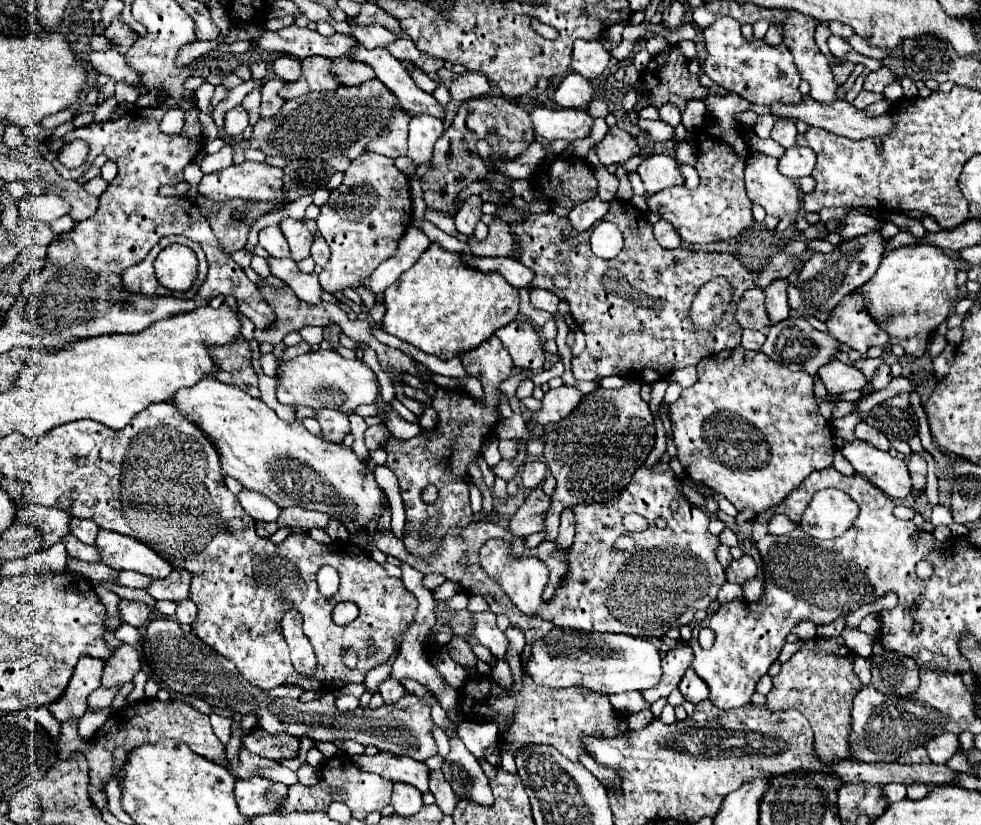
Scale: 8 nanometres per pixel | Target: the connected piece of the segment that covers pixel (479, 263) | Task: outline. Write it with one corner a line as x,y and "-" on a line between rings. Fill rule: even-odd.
462,253
462,259
466,263
470,263
472,267
480,269
480,271
498,271
500,275
506,277
506,281
512,287
524,287
530,289
532,279
534,279
534,271
530,267
524,267
518,259
510,259
510,257
474,257
468,253

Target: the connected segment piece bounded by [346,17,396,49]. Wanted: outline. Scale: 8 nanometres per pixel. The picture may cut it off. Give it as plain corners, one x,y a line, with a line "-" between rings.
348,17
346,19
348,25
352,27
352,35
356,39
360,39
360,43
366,47
366,49
376,49
376,47
386,47
388,43
396,41
396,35
380,25
358,25
358,23
352,23
352,19

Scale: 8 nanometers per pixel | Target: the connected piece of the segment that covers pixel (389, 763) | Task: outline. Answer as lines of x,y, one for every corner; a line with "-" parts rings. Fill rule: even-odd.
378,751
372,757
368,757
368,755
356,755
352,759
354,759
354,763
360,769
364,769
368,773
382,775
384,779
390,779
394,783
414,785
422,793
428,791
428,775
430,775
430,769
424,763
416,763
414,759
398,757
398,755
392,755
388,751

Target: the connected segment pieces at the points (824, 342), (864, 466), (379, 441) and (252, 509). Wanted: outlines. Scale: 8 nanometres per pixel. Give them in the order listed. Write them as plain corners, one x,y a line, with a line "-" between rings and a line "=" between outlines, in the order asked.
790,317
772,325
764,345
760,347
760,353
768,355
772,361
788,367
790,371
806,371
808,375
816,375
816,371
822,365
826,365
836,351
838,351
838,341
832,335
816,331
814,327
810,327
806,319
790,319
=
866,441
846,443
842,455
852,463
858,475
874,483
890,499
904,499
912,493
912,479
904,459
892,457
886,451
878,451
=
374,425
374,427
366,429
364,439
366,439
366,447
370,451
374,451
374,449
382,449
386,445
386,441
390,439
390,433
384,425
=
242,489
238,493
238,499
244,511
256,521
276,521
280,515
280,507
276,507
276,503
272,503
270,499
264,499
264,495
256,495
254,491

